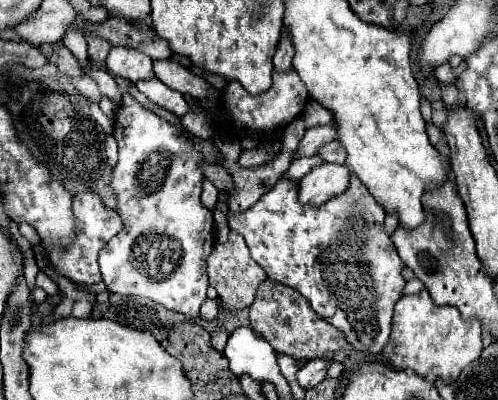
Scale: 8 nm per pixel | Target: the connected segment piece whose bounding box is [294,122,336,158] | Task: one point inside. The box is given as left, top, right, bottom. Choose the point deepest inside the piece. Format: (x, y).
(318, 136)

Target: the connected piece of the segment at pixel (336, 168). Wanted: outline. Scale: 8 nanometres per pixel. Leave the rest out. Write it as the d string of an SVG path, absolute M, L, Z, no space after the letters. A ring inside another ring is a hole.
M342 164L314 166L298 182L298 202L302 206L320 206L332 196L338 196L348 186L350 170Z

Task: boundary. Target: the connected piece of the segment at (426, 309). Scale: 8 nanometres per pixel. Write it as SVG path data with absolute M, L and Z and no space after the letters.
M424 288L420 294L402 296L396 302L391 334L382 354L394 368L410 368L420 376L432 372L450 384L460 376L464 366L480 358L482 348L480 320L464 320L460 310L454 306L436 306Z

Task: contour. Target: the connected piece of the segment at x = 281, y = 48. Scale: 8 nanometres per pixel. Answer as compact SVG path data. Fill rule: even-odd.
M282 32L282 38L280 38L276 54L274 54L274 66L278 70L290 70L292 68L292 58L294 58L292 38L288 36L288 32Z

